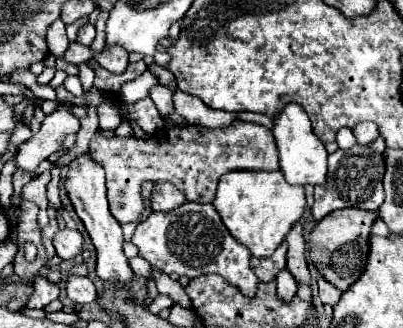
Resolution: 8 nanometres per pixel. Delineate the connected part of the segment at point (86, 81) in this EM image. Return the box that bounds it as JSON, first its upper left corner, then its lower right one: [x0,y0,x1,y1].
[77,62,95,92]

